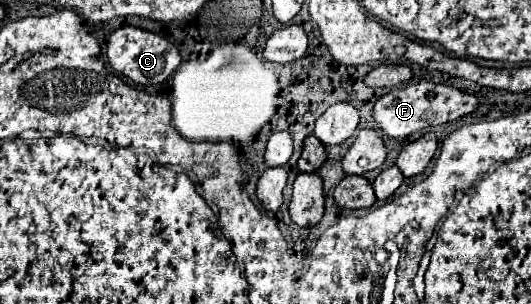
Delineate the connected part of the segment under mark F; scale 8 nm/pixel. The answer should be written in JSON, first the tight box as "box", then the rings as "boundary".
{"box":[373,82,477,138],"boundary":[[[417,82],[407,88],[391,90],[389,94],[381,96],[373,108],[373,118],[377,126],[391,138],[407,138],[413,132],[419,132],[423,128],[439,126],[451,120],[457,120],[461,116],[473,114],[477,110],[477,96],[461,92],[451,86],[433,84],[433,82]]]}

